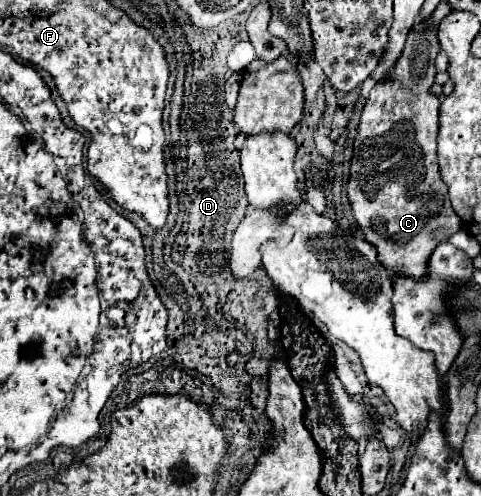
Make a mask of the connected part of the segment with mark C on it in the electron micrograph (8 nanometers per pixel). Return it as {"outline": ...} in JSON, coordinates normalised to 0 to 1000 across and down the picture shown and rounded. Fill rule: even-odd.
{"outline":[[[898,36],[869,40],[852,56],[836,117],[819,129],[819,141],[811,141],[811,157],[798,157],[773,177],[748,238],[744,274],[736,282],[723,399],[736,440],[757,464],[757,480],[786,500],[786,524],[802,536],[811,560],[815,552],[844,552],[873,565],[886,552],[890,516],[902,508],[902,496],[927,488],[944,468],[960,460],[960,444],[944,431],[936,415],[931,375],[919,367],[906,319],[915,202],[894,181],[911,145],[902,129],[906,109],[915,105],[906,65],[911,48],[902,48]]]}

